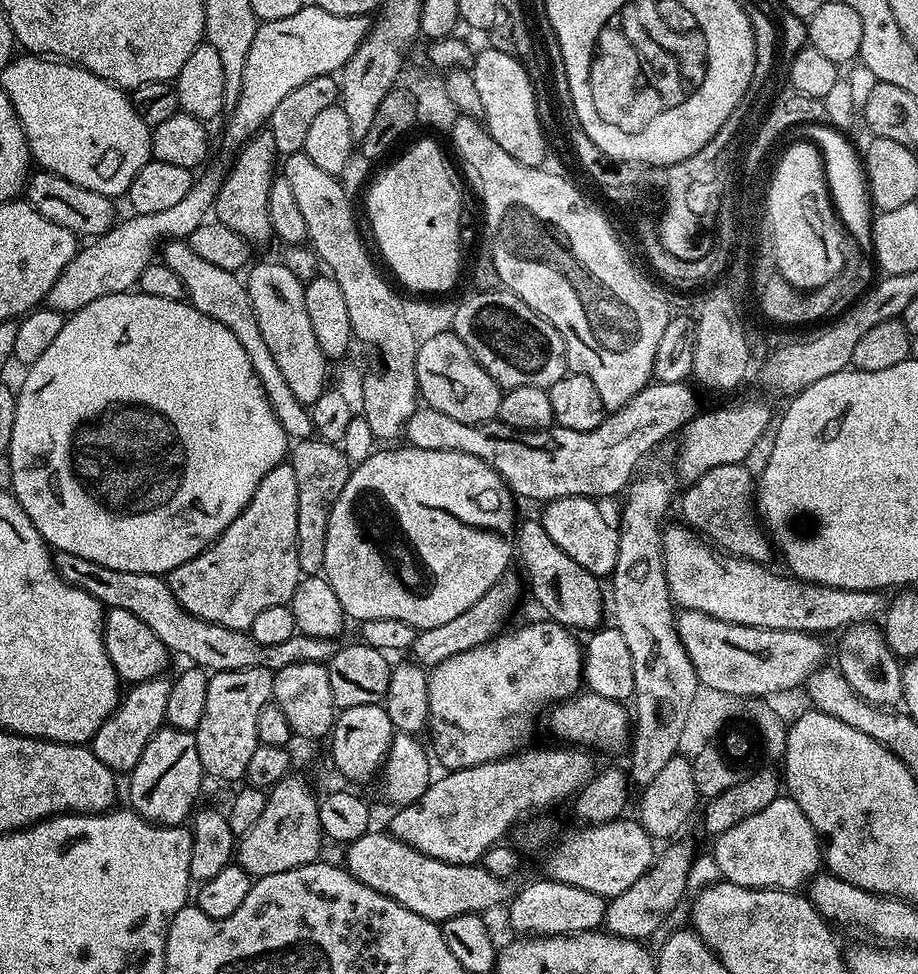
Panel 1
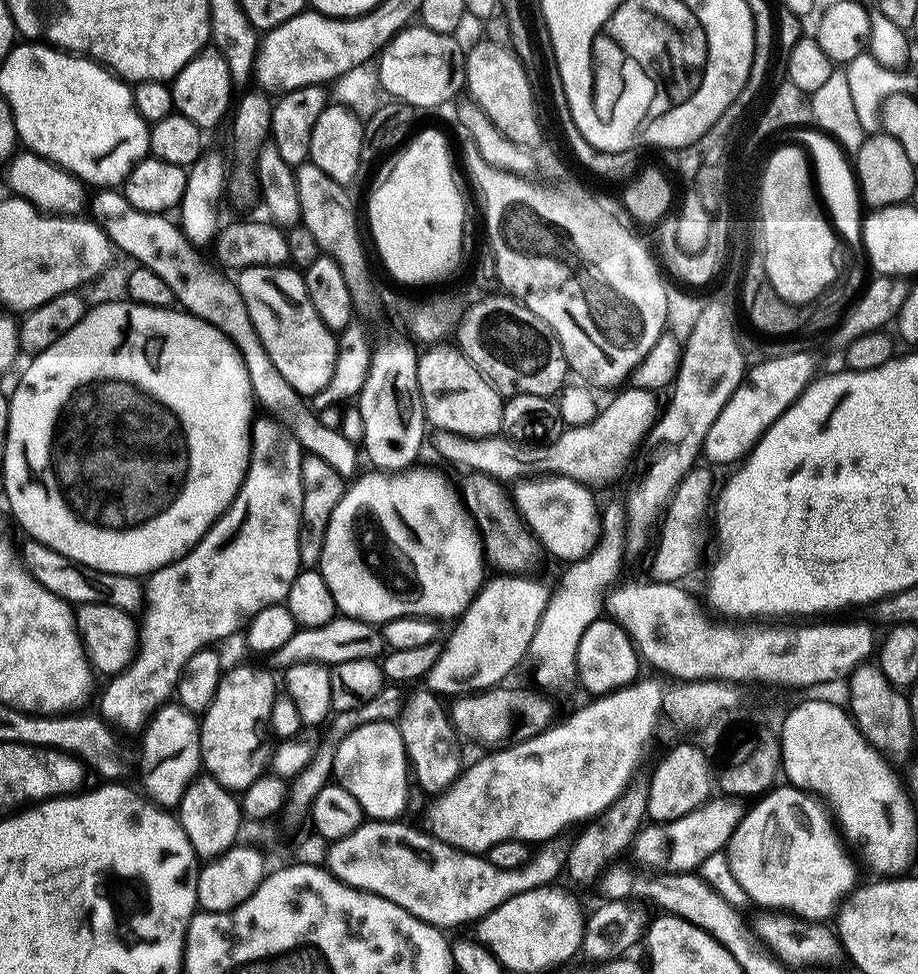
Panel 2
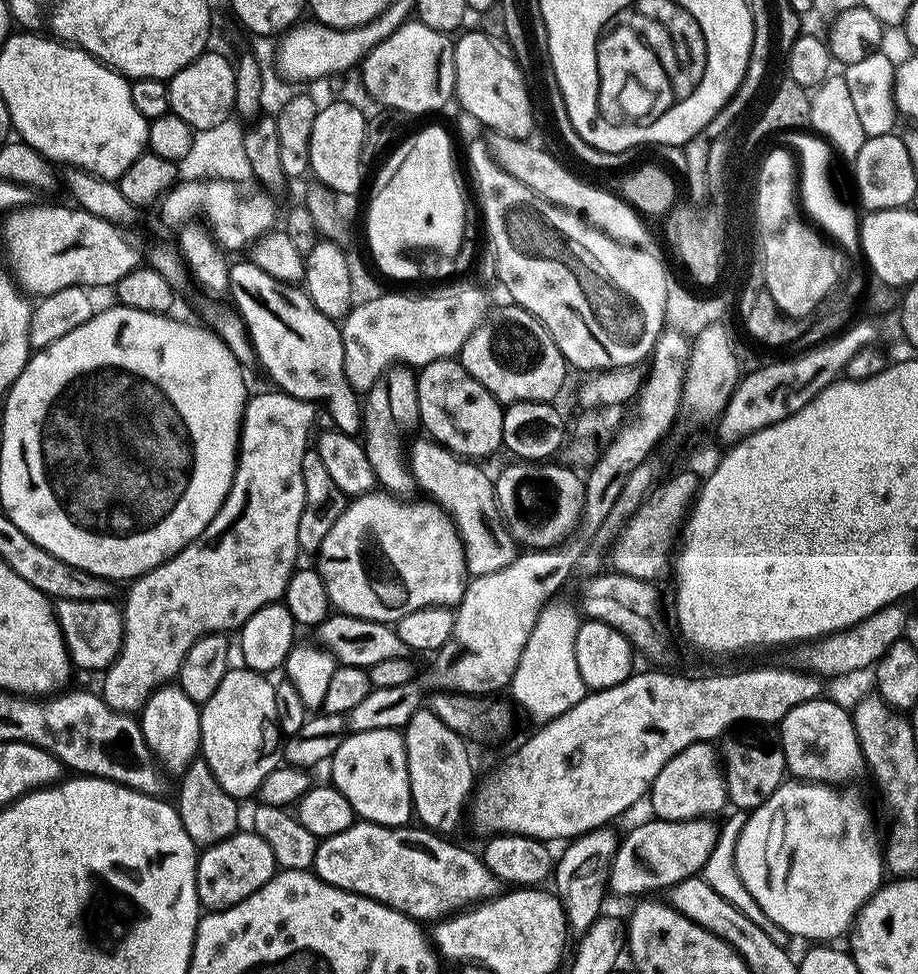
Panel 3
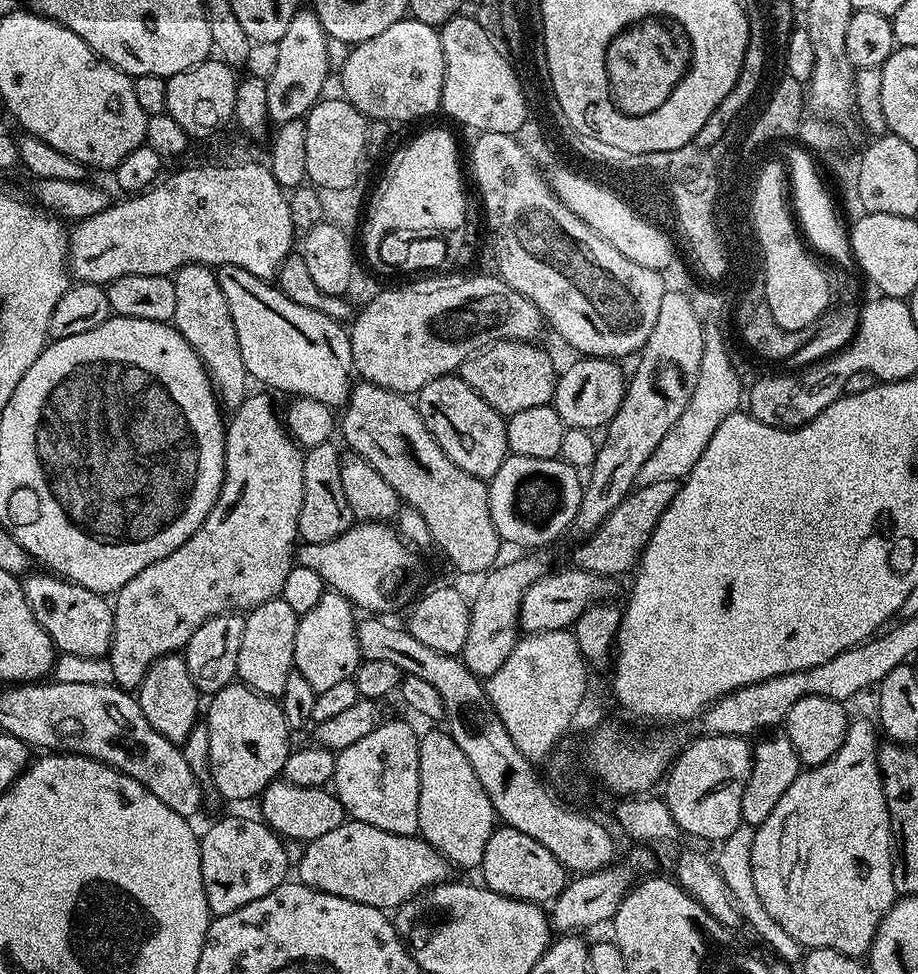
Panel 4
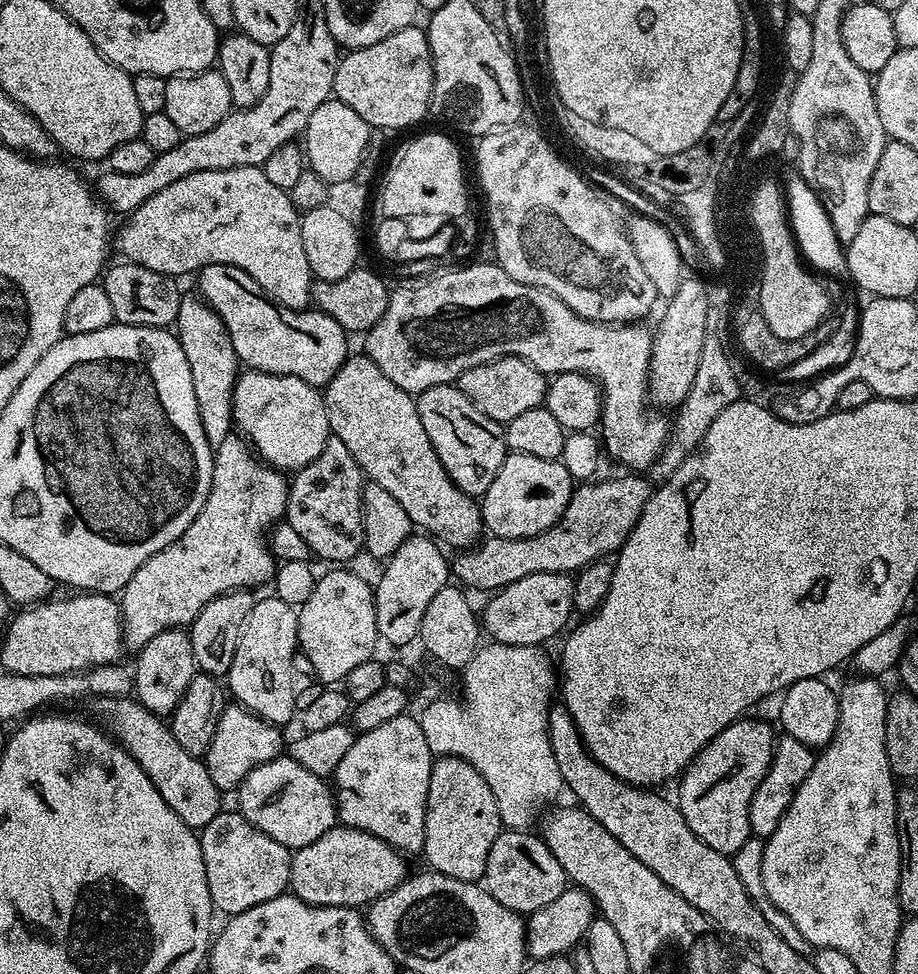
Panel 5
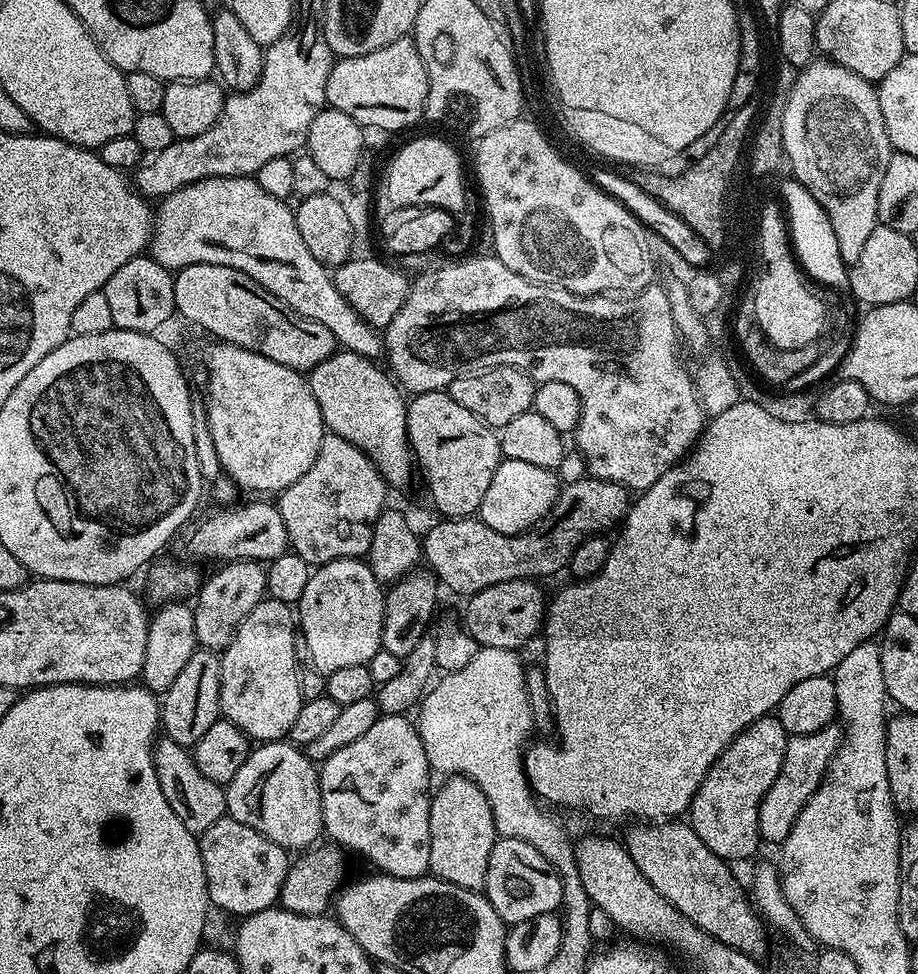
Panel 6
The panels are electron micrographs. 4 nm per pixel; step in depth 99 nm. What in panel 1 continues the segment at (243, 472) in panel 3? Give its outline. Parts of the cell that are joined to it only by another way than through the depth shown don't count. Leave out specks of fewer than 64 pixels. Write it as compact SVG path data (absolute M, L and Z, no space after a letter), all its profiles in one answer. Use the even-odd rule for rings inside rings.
M291 463L274 466L266 478L254 490L250 502L230 526L212 541L203 552L199 552L190 562L178 566L167 573L166 579L174 598L191 614L203 620L214 622L234 630L251 629L254 618L270 606L288 604L294 590L301 582L302 573L298 566L296 535L298 534L298 482L294 478ZM161 674L131 685L121 695L120 703L106 718L106 722L102 722L102 726L98 726L98 730L93 734L91 750L98 762L106 765L111 772L132 773L134 766L138 766L138 758L142 758L142 750L146 750L150 738L154 738L159 728L165 727L166 702L172 689L172 680L166 677L167 675Z

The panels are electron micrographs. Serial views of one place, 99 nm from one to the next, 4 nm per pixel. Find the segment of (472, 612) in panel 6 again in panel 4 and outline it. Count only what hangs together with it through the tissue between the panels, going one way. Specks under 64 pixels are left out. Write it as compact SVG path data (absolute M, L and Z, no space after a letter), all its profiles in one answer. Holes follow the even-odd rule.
M575 566L565 572L549 571L530 590L524 592L520 607L519 627L525 633L562 632L571 629L576 619L592 604L608 602L616 592L617 581L611 576L599 576Z

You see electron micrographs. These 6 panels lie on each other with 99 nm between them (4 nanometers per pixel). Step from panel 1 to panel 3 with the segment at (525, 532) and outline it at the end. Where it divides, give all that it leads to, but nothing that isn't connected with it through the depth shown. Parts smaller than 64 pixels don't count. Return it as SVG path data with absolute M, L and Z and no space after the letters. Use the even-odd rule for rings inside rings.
M423 438L424 440L416 440L413 442L411 441L410 444L410 451L407 453L406 460L407 463L410 465L410 471L412 473L413 478L416 479L416 487L419 489L421 493L424 492L426 495L425 497L431 498L438 504L444 511L447 513L449 519L452 520L453 524L456 525L456 533L460 536L460 541L464 543L464 563L466 565L466 572L469 577L473 576L481 576L482 574L490 574L494 570L502 570L502 566L506 566L509 564L515 556L518 555L518 545L515 540L513 540L512 535L508 533L507 528L500 525L501 518L500 518L500 508L496 504L496 486L493 480L493 477L490 475L487 476L486 473L483 472L482 469L479 468L479 463L476 462L469 462L467 459L461 458L456 455L455 452L452 452L448 448L444 447L443 444L436 443L435 440L431 438Z

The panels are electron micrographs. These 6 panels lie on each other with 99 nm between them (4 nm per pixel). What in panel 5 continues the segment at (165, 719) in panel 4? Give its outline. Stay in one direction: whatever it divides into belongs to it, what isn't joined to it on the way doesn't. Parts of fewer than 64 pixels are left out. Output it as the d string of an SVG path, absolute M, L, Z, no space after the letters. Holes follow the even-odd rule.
M184 628L162 630L162 634L150 638L146 646L135 653L134 696L146 710L161 718L171 717L172 711L180 704L198 669L191 635Z

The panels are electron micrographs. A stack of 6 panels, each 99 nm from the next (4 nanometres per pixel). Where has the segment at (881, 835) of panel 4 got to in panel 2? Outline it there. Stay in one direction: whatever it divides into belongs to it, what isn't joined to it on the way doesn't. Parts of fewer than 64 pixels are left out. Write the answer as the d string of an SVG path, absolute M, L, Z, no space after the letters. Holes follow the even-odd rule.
M773 787L767 794L759 797L758 804L761 804L761 808L749 807L745 811L739 826L728 840L726 855L730 870L734 878L738 878L738 886L746 890L753 905L762 904L766 910L779 910L803 920L827 921L837 911L844 897L857 887L856 868L852 865L851 858L844 853L845 845L825 805L817 797L801 792L799 788L780 787Z

